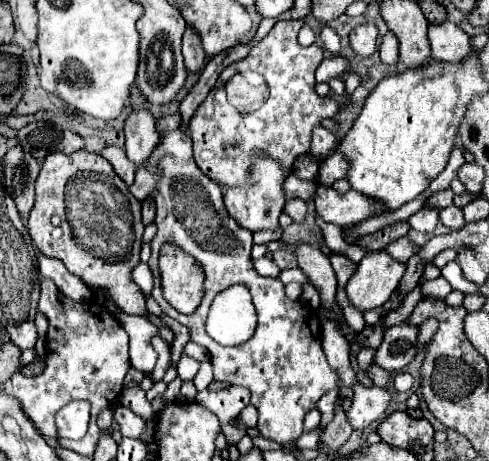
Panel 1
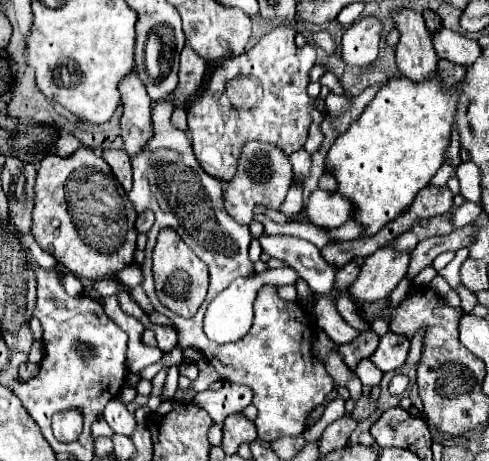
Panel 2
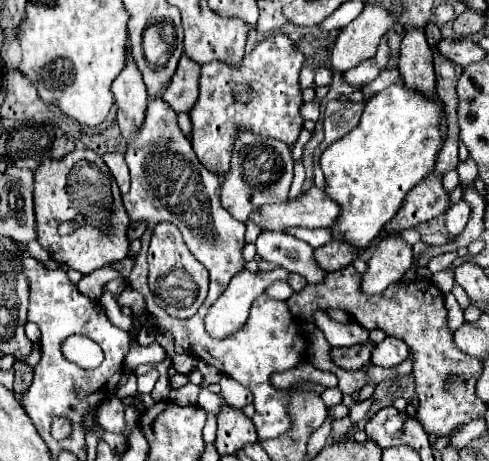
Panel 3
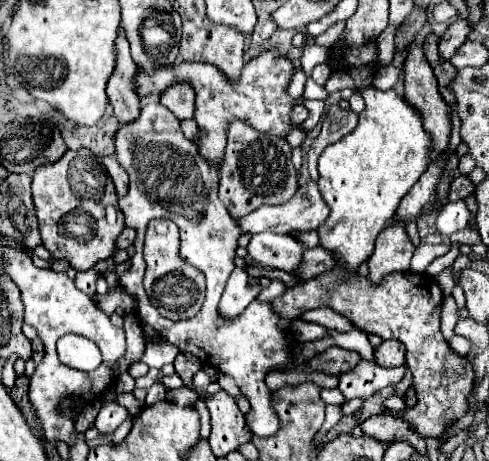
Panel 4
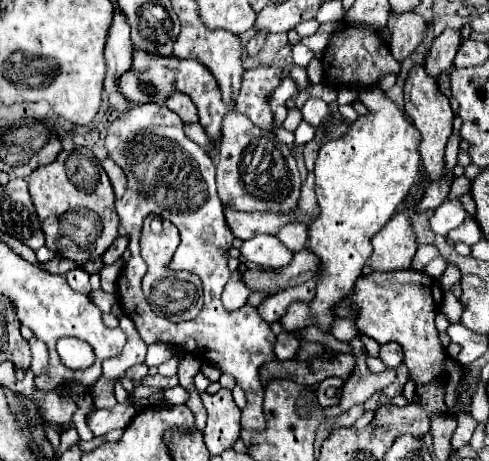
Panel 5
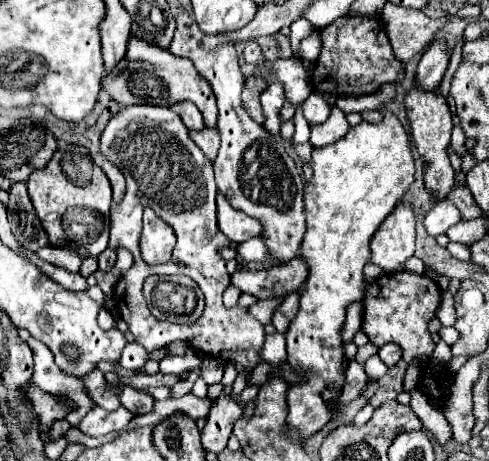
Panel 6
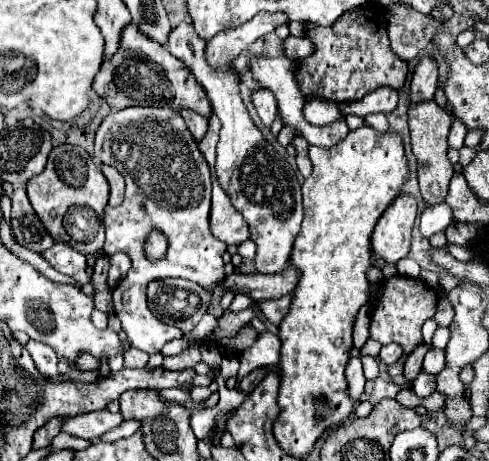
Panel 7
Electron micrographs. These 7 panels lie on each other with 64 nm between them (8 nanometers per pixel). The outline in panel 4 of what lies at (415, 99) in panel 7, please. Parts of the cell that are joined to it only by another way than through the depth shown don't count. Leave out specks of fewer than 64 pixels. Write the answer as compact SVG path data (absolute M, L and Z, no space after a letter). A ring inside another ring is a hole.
M456 20L446 32L444 36L438 40L438 56L442 62L450 60L452 54L466 42L466 36L468 36L470 28L466 24L466 20Z

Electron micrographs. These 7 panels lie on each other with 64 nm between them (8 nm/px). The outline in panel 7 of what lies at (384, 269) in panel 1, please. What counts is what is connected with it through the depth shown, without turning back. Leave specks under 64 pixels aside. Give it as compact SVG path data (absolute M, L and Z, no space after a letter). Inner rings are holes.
M400 194L384 216L376 222L372 232L372 250L382 262L398 262L410 250L410 234L416 220L416 198Z

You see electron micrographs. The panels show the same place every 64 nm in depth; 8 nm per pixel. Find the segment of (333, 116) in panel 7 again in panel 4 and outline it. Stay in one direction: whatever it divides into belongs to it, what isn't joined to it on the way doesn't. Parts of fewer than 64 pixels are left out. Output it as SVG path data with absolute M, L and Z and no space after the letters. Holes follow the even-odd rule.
M306 100L304 106L310 110L310 116L306 118L306 122L302 126L304 128L314 128L325 113L325 103L322 100Z

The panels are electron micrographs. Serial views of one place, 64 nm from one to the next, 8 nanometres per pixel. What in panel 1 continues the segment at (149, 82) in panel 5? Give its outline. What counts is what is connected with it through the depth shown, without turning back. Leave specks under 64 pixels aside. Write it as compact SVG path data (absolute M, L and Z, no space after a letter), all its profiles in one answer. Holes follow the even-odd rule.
M278 20L276 26L250 48L246 58L226 66L220 72L214 88L190 118L188 134L194 142L194 160L208 178L226 186L246 184L250 152L254 148L268 152L272 158L280 160L286 170L292 170L294 158L306 154L310 148L312 128L318 126L322 118L332 118L340 110L338 102L322 98L314 92L314 70L322 62L324 50L320 46L300 46L296 42L300 28L302 20ZM246 70L254 70L264 76L270 88L270 98L254 112L238 112L232 104L228 104L224 92L226 82L234 74Z

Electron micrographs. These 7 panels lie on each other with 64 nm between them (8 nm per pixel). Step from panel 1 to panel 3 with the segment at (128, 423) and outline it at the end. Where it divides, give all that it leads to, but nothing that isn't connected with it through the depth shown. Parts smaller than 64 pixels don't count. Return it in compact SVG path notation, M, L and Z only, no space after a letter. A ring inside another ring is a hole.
M110 396L108 400L104 400L98 408L98 416L96 416L98 424L106 430L106 432L116 432L120 434L124 428L124 404L120 402L120 398Z

